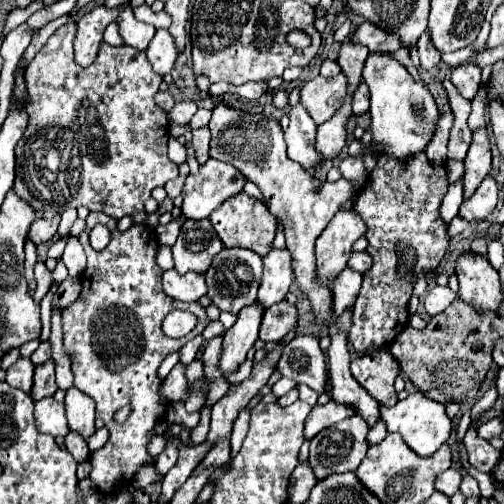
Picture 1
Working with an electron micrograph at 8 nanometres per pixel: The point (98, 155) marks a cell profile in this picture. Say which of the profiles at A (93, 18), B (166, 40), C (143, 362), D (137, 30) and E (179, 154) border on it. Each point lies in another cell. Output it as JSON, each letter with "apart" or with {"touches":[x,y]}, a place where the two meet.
{"A":{"touches":[72,49]},"B":{"touches":[151,65]},"C":{"touches":[105,213]},"D":{"touches":[135,48]},"E":{"touches":[167,153]}}

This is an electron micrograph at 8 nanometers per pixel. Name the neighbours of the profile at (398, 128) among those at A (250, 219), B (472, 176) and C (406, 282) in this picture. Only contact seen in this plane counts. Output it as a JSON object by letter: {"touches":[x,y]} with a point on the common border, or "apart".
{"A":"apart","B":"apart","C":{"touches":[405,158]}}

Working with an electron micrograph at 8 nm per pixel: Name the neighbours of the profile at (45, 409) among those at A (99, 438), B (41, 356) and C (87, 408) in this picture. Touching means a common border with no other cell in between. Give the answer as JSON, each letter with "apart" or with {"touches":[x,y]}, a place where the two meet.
{"A":"apart","B":"apart","C":{"touches":[65,416]}}

